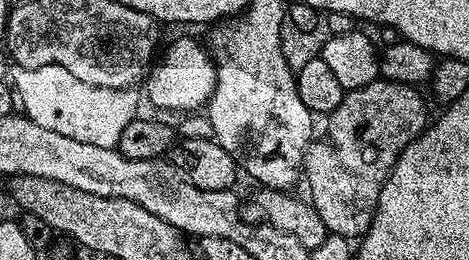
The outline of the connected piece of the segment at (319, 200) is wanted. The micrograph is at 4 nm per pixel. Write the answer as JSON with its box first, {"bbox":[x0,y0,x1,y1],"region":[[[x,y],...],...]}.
{"bbox":[305,80,429,240],"region":[[[376,80],[360,90],[346,91],[338,99],[329,115],[331,127],[327,130],[327,138],[331,142],[316,141],[308,150],[305,163],[305,182],[307,178],[307,186],[311,189],[309,201],[321,220],[325,220],[330,233],[339,234],[348,240],[359,240],[371,226],[381,188],[391,175],[391,169],[397,164],[403,149],[414,142],[429,125],[427,106],[418,92],[414,85]]]}

